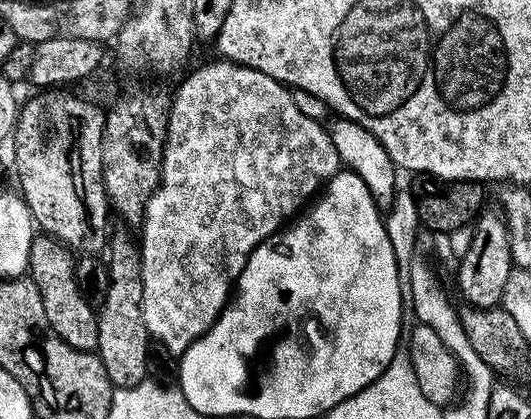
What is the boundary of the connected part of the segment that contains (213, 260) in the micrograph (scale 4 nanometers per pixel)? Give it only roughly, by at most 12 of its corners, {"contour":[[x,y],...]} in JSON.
{"contour":[[217,61],[169,103],[144,324],[181,356],[340,169],[327,127]]}

